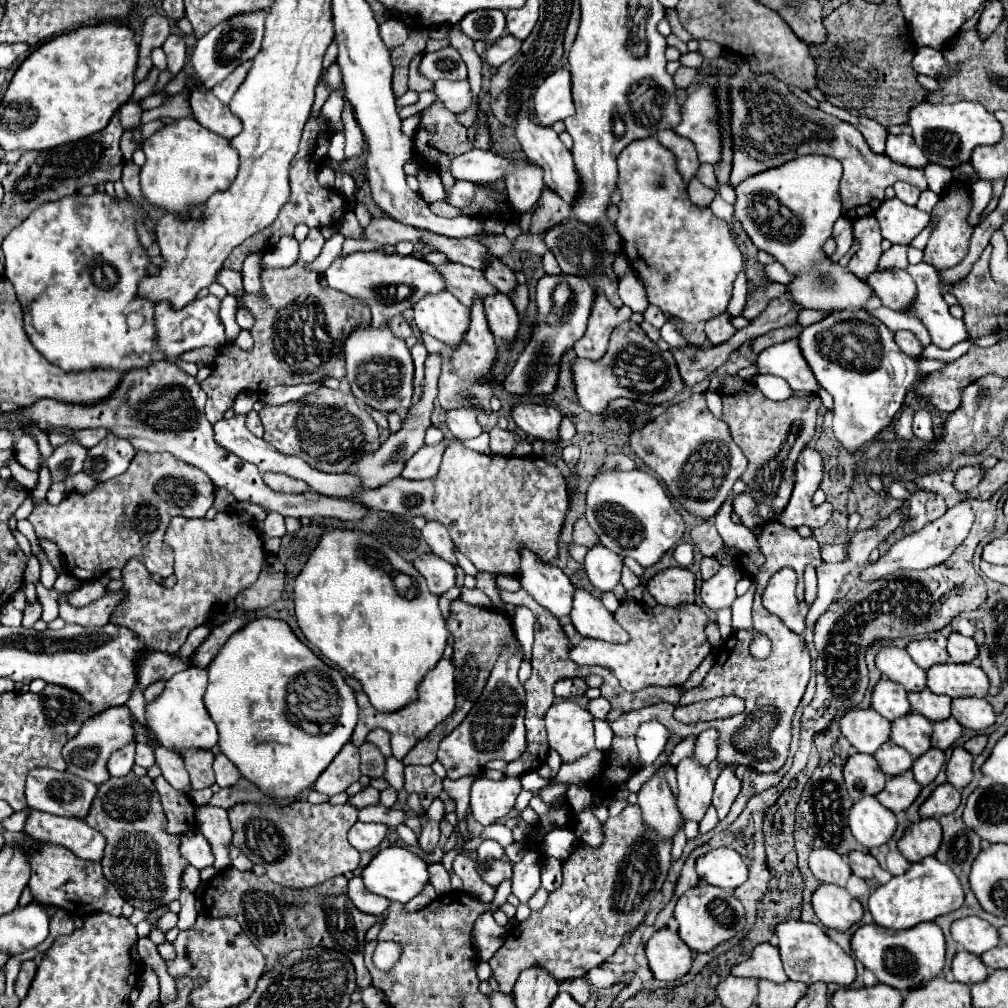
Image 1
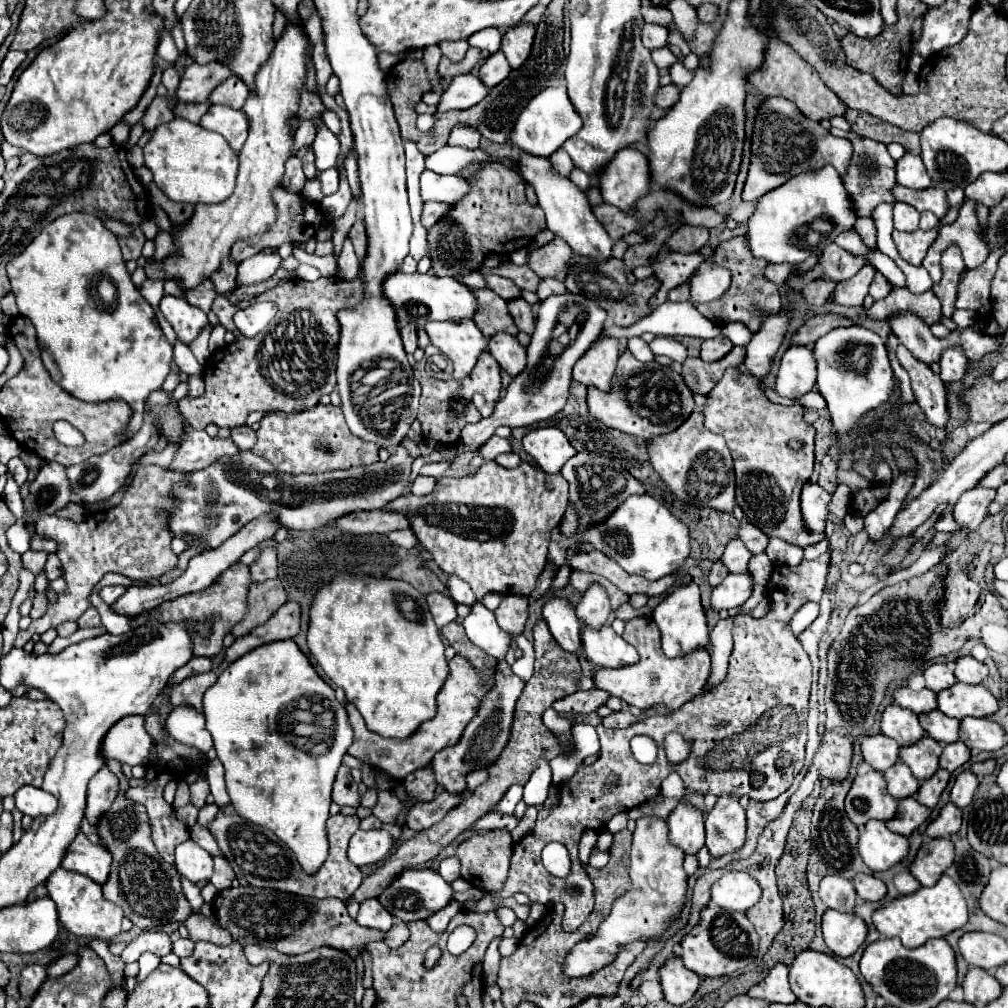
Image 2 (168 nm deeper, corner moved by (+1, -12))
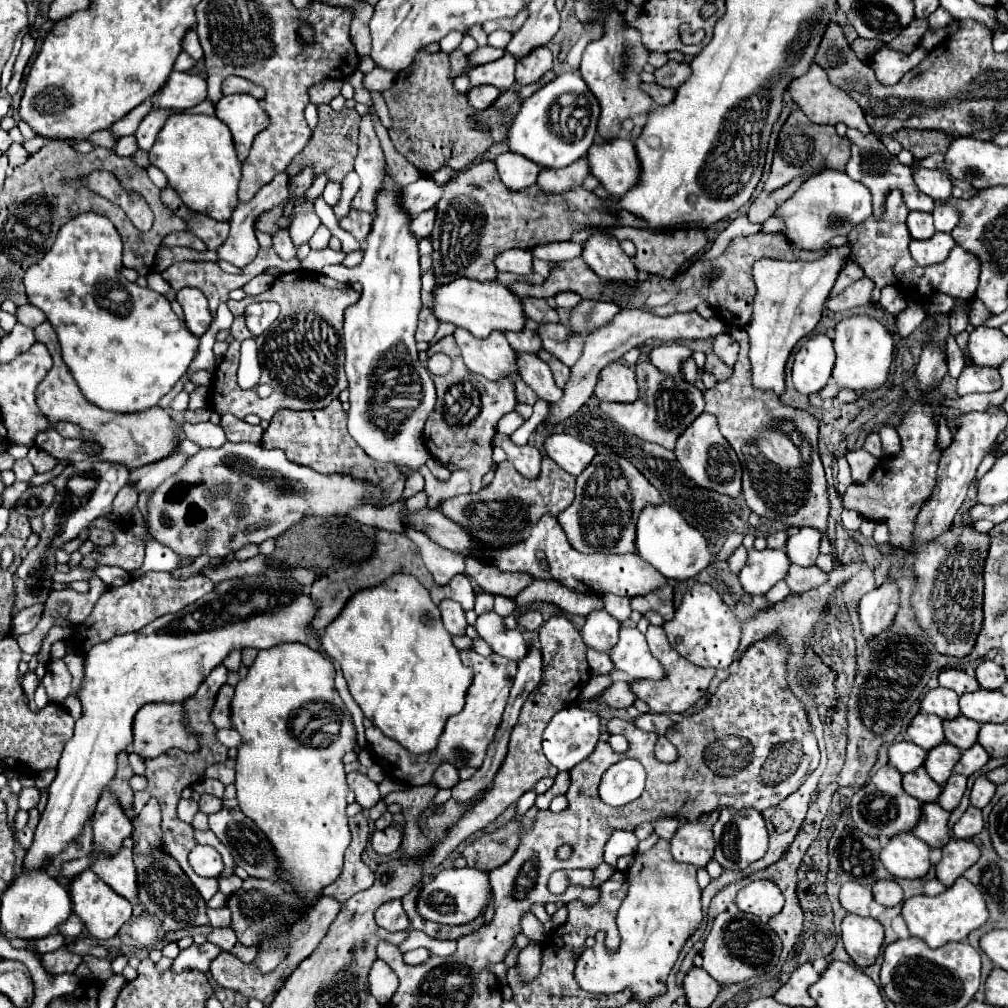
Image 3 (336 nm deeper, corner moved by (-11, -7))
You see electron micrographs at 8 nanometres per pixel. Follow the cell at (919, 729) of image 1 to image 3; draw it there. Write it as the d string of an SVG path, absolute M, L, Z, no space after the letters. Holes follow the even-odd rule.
M944 741L936 747L932 747L928 753L926 753L926 761L924 761L924 769L928 771L928 775L944 785L946 779L952 775L952 767L954 763L958 761L958 755L960 755L960 749L954 747L952 743Z

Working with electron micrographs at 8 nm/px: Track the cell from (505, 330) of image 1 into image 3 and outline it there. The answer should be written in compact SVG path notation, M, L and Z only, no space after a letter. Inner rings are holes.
M516 353L516 365L520 377L536 391L536 395L548 403L562 399L564 391L556 387L550 367L534 353Z

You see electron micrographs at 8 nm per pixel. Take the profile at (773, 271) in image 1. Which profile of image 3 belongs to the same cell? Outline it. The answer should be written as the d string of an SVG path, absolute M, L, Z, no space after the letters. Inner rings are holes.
M892 191L888 195L888 209L886 215L876 221L874 217L868 217L860 225L856 225L848 239L850 239L850 259L864 269L866 277L870 277L876 287L884 287L886 283L900 285L903 294L908 299L914 299L918 303L928 303L938 292L948 293L950 297L962 297L970 301L978 287L980 277L980 259L978 255L966 251L964 247L956 245L952 247L946 261L931 266L920 267L914 263L908 251L908 227L906 227L906 215L908 207L902 203L900 191Z

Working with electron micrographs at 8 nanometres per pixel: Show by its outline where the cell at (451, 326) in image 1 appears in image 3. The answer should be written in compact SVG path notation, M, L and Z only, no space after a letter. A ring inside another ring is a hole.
M456 327L454 339L462 351L466 367L472 373L480 373L490 381L512 375L516 353L500 331L492 331L486 339L478 339L466 329Z

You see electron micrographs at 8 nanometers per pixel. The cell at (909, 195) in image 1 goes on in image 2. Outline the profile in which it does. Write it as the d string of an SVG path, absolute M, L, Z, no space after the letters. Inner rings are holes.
M896 202L894 204L894 230L898 232L914 232L918 228L918 210L904 204L904 202Z

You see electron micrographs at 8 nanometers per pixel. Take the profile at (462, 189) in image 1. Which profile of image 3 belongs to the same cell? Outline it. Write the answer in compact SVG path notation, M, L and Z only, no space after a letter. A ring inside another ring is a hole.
M434 207L428 209L428 211L424 211L424 213L420 213L418 217L414 217L414 219L412 219L414 235L416 235L416 237L428 235L428 233L432 231L432 227L434 227L434 219L436 219L436 209L434 209Z

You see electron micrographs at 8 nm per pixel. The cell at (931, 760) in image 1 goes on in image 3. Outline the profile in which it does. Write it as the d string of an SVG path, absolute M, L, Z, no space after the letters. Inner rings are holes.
M952 773L950 779L944 783L942 793L938 797L940 807L946 809L946 811L956 809L958 803L960 803L960 799L962 799L962 795L964 795L964 791L966 791L966 777Z

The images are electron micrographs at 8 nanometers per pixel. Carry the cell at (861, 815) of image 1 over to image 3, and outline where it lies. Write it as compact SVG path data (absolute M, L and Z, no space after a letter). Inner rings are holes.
M898 833L894 835L880 851L880 859L884 867L902 879L924 877L930 869L930 847L922 843L914 833Z

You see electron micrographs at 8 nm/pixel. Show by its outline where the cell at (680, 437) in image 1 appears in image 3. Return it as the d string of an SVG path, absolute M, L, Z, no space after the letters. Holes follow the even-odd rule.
M702 413L676 441L674 455L688 479L692 479L696 485L728 495L728 497L738 497L742 493L742 467L740 461L730 447L730 443L724 439L724 435L718 429L718 423L714 415Z

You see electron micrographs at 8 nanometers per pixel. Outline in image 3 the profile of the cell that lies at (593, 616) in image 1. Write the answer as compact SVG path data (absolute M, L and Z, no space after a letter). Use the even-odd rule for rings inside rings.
M620 627L620 639L618 643L610 649L610 659L614 663L616 669L628 673L632 679L662 679L662 665L652 657L648 643L644 639L644 635L638 629L630 629L630 627Z

